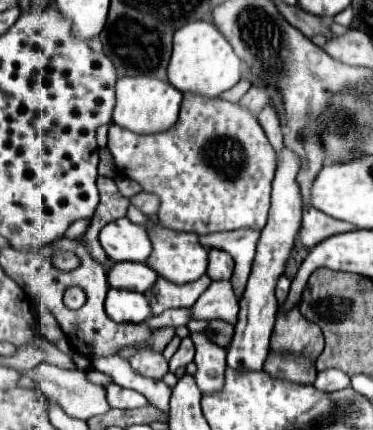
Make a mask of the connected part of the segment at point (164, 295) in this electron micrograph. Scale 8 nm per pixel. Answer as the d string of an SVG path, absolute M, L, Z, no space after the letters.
M204 274L196 282L188 284L174 284L164 278L156 280L156 286L152 286L152 296L150 296L150 308L152 314L158 316L168 308L190 308L198 296L210 286L210 278Z

